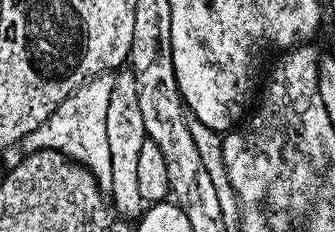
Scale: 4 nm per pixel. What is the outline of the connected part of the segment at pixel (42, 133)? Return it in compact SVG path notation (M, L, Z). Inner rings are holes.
M104 74L95 76L92 80L87 81L79 87L76 92L69 94L69 98L65 98L65 102L61 102L61 106L57 106L57 110L53 110L53 114L49 114L49 118L45 118L45 122L41 122L41 126L37 126L37 130L33 130L21 144L27 152L39 152L43 148L45 150L53 150L59 152L63 156L67 156L70 160L74 160L77 164L89 169L99 181L100 188L110 189L110 175L112 173L112 159L109 156L108 137L105 134L105 114L108 109L109 94L112 93L114 84L114 75Z

